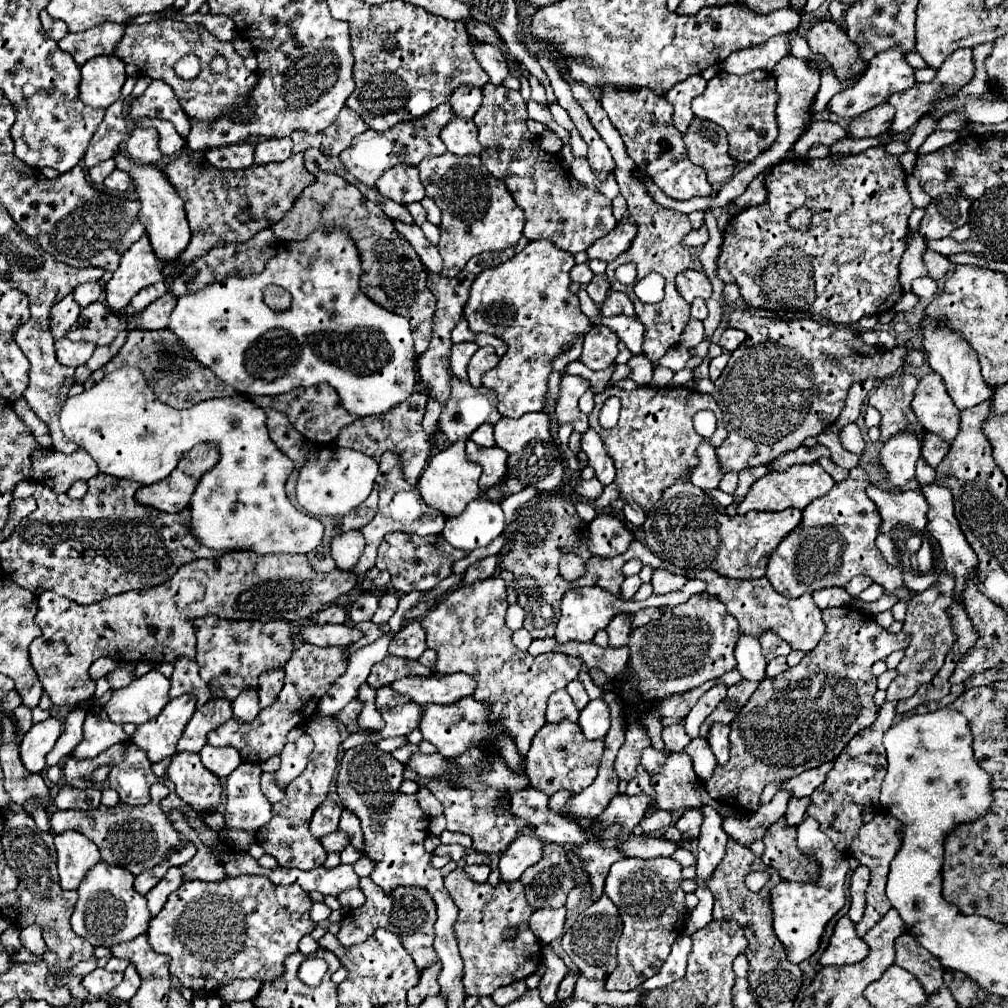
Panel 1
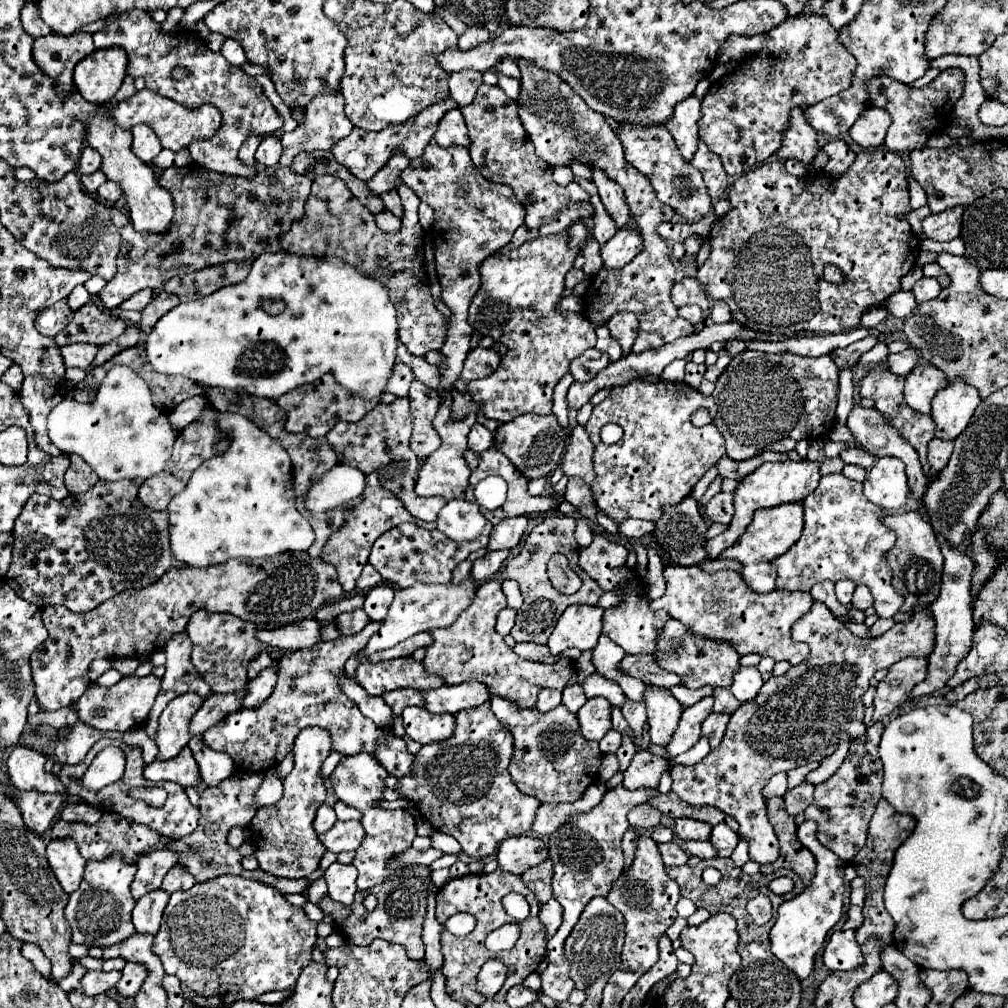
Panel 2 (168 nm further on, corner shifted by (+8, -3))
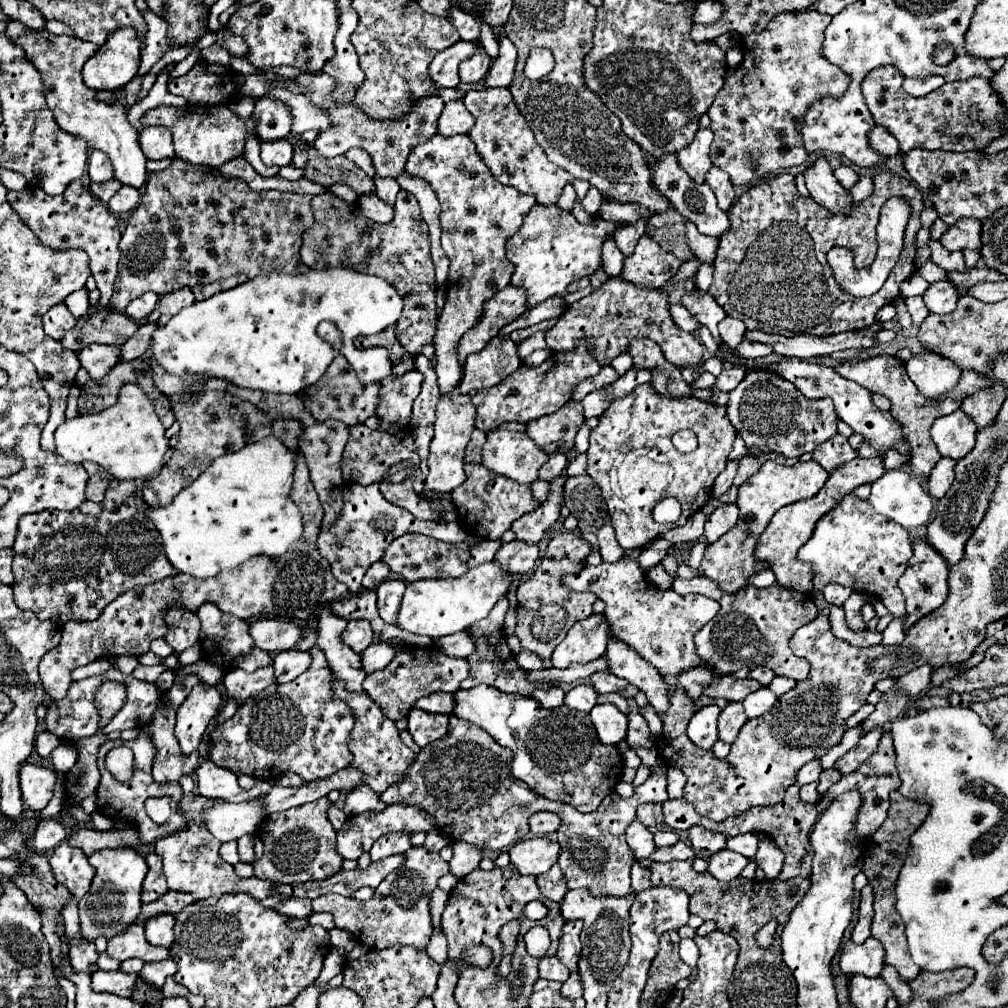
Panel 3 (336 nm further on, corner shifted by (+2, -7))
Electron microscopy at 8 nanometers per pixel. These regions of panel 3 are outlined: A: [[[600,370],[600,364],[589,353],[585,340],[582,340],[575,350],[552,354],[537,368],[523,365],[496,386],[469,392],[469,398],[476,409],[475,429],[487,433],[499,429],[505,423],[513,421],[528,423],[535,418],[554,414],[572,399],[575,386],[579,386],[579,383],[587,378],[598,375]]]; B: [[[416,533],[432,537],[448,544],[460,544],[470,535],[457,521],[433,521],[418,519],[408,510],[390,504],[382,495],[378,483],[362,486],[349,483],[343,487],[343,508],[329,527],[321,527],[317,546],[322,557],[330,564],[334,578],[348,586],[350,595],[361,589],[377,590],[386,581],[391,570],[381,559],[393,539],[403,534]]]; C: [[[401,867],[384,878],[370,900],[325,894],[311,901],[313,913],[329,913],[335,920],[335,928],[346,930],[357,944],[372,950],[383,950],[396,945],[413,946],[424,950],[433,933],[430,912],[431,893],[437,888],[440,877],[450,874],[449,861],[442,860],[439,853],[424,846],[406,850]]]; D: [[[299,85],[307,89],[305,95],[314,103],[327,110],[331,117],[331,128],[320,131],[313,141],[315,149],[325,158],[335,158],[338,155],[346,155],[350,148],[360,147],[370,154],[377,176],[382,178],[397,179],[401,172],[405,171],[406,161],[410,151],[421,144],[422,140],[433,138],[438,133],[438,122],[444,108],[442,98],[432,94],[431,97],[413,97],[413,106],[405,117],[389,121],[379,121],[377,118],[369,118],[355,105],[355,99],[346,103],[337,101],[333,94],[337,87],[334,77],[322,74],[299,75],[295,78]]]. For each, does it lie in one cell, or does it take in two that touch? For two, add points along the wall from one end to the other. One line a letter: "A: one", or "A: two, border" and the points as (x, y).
A: one
B: two, border (380, 559), (365, 572), (360, 582), (362, 587)
C: one
D: one

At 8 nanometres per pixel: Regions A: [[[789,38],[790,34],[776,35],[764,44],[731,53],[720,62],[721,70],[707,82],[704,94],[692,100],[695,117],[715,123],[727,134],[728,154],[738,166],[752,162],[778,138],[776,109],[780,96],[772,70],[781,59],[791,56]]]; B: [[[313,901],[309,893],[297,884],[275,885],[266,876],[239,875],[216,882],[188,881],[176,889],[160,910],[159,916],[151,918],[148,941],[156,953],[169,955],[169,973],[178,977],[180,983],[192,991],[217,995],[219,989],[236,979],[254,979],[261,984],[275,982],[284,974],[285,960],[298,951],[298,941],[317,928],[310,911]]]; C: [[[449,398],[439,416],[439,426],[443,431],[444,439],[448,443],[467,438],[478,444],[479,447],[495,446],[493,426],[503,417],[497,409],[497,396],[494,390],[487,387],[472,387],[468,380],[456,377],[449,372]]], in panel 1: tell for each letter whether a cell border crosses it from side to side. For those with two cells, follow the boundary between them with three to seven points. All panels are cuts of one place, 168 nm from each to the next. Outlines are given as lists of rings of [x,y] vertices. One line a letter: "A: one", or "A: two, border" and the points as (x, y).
A: two, border (720, 70), (739, 75), (755, 69), (771, 71)
B: one
C: two, border (493, 425), (490, 422), (482, 423), (469, 438)

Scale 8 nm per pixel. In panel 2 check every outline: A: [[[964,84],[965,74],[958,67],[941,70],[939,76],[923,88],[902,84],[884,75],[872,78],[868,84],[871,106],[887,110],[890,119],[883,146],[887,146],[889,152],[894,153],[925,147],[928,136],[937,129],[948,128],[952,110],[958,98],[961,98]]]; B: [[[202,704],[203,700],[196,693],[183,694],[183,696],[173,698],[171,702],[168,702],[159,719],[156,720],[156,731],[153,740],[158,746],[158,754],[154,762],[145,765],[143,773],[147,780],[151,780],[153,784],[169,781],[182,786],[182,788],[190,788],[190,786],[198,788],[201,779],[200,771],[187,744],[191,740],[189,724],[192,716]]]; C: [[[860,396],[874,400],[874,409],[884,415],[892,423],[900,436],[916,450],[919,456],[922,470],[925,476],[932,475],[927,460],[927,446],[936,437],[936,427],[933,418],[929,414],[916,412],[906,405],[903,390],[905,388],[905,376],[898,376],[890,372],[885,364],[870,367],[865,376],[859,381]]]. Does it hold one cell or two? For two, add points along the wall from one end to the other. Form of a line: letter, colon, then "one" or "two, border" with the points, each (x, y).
A: one
B: two, border (186, 746), (173, 757), (156, 759)
C: one

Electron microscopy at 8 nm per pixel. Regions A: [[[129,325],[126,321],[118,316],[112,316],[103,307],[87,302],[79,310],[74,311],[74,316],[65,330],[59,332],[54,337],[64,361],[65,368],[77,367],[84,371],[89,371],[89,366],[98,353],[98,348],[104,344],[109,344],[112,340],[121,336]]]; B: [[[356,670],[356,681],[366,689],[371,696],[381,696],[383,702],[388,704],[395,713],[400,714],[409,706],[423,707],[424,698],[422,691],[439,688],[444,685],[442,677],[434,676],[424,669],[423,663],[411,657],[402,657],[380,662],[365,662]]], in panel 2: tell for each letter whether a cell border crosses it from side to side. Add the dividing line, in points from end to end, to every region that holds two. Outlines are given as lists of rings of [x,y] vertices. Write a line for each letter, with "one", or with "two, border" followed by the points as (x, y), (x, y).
A: two, border (60, 347), (67, 343), (75, 342), (94, 343), (98, 347)
B: two, border (421, 691), (407, 687), (391, 689), (380, 695)

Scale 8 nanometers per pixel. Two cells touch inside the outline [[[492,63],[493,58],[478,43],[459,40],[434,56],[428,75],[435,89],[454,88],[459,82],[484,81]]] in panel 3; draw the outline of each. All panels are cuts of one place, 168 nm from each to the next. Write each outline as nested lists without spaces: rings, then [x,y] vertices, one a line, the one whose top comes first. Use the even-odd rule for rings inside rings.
[[[459,40],[446,50],[438,52],[430,62],[428,75],[434,83],[435,89],[454,88],[461,82],[458,69],[461,62],[478,53],[478,43]]]
[[[479,49],[478,53],[472,55],[459,65],[458,73],[461,82],[479,83],[484,81],[486,73],[491,68],[493,58],[484,49]]]

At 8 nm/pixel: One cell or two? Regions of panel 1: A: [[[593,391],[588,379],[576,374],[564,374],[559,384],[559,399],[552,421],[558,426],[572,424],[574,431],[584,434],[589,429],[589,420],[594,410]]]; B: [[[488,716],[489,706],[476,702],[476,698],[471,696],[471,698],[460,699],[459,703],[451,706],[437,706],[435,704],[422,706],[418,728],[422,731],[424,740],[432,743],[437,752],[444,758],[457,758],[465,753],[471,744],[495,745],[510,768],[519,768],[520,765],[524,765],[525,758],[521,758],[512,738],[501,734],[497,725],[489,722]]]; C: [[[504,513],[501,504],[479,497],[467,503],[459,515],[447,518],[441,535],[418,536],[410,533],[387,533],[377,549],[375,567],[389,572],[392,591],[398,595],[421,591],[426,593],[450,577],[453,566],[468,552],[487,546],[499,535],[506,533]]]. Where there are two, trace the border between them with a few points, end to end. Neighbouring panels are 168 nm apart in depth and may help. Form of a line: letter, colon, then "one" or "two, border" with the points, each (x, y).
A: two, border (590, 390), (578, 400), (578, 408), (586, 416)
B: one
C: two, border (440, 535), (453, 546), (467, 552)

